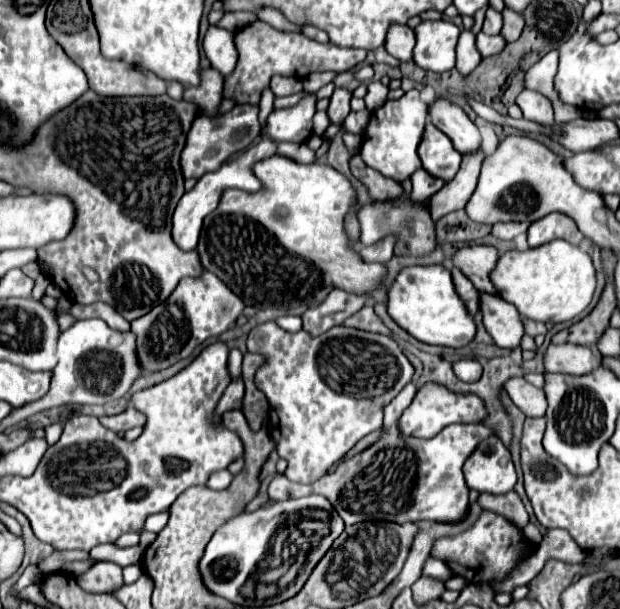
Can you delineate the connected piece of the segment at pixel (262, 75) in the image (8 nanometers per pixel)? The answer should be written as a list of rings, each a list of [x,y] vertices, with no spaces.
[[[261,20],[237,30],[235,46],[239,52],[239,60],[235,72],[225,78],[225,98],[233,98],[237,104],[257,104],[263,88],[269,86],[273,74],[305,78],[311,72],[347,72],[367,58],[365,50],[341,48],[331,42],[321,44],[301,32],[281,32]]]

